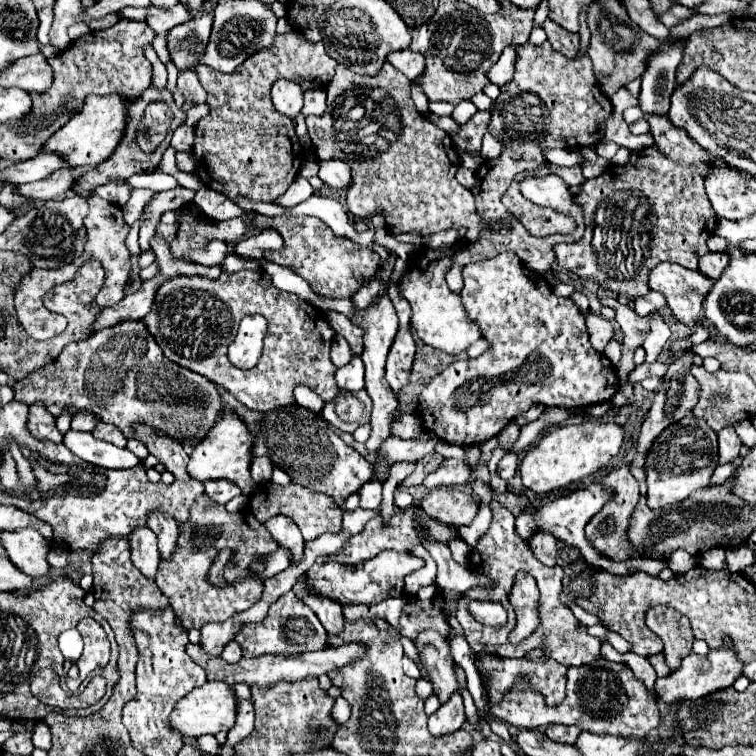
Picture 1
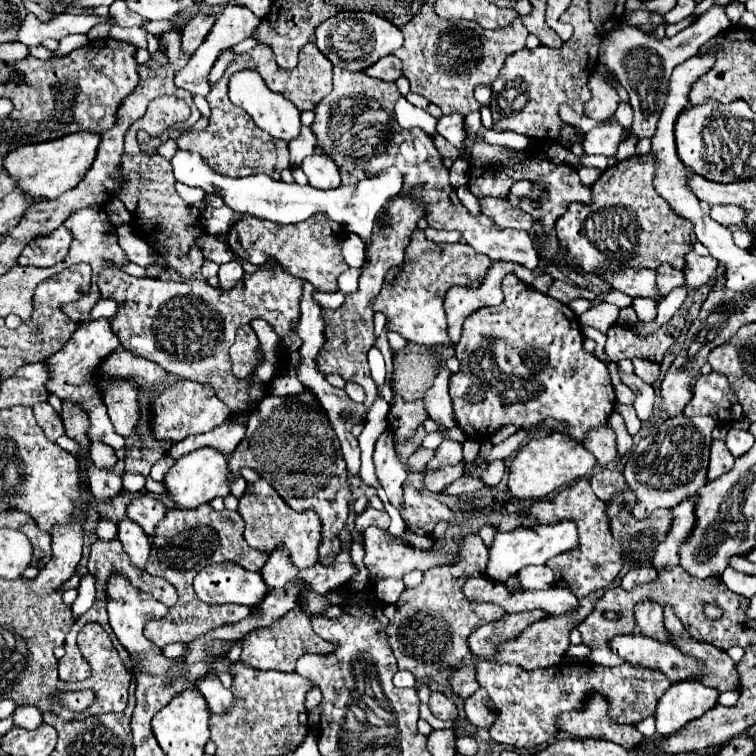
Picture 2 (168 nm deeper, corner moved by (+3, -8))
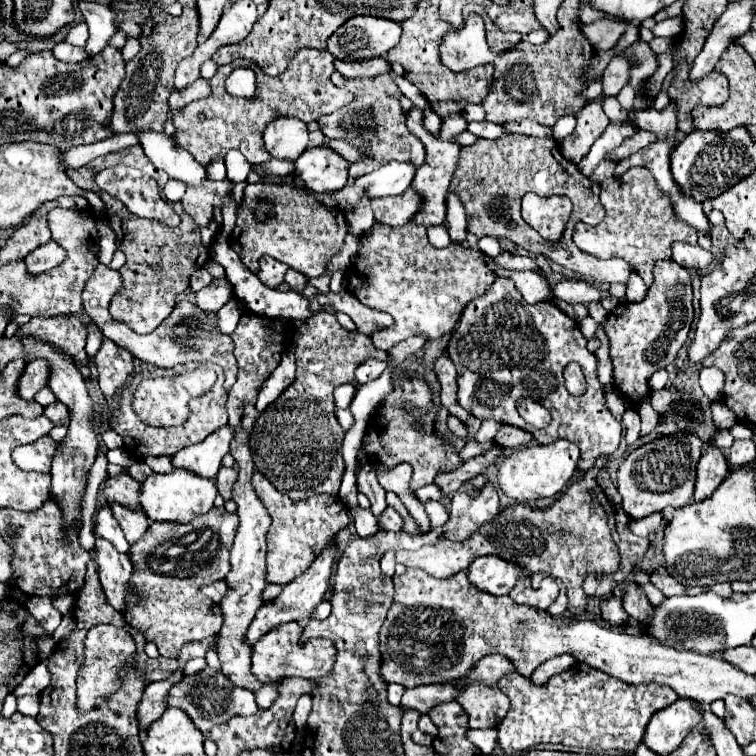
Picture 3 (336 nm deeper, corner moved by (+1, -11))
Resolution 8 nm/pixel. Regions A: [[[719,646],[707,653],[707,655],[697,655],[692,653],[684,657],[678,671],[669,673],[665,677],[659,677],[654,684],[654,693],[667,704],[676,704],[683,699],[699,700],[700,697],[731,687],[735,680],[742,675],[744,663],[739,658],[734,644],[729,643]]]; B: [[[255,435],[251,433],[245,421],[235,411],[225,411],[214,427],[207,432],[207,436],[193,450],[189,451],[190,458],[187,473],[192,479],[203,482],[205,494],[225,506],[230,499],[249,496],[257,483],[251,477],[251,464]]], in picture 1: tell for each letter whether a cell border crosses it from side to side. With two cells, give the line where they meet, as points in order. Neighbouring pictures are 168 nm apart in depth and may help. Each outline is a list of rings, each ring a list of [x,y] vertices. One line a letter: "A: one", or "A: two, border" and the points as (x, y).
A: one
B: two, border (203, 482), (208, 478), (227, 478), (234, 482), (245, 494)

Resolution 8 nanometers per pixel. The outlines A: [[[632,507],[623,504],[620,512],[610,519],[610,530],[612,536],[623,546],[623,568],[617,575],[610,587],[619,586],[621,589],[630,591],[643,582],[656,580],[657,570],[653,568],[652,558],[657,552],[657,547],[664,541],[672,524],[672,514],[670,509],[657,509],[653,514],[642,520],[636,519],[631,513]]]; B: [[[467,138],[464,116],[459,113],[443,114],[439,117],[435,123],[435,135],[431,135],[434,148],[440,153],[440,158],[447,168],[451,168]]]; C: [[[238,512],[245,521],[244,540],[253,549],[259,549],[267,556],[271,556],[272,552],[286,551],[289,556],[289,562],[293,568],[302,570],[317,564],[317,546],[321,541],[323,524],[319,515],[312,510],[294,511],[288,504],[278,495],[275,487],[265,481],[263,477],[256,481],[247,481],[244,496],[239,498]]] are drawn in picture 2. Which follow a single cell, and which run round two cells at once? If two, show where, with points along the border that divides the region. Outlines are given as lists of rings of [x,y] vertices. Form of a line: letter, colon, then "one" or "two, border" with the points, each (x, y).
A: two, border (652, 567), (639, 566), (632, 568), (620, 579), (619, 585)
B: two, border (435, 134), (437, 133), (442, 136), (458, 150)
C: one

